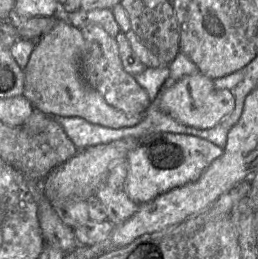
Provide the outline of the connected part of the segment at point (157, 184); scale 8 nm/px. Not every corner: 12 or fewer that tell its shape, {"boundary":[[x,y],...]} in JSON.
{"boundary":[[145,134],[126,157],[137,204],[197,180],[222,153],[194,135]]}

